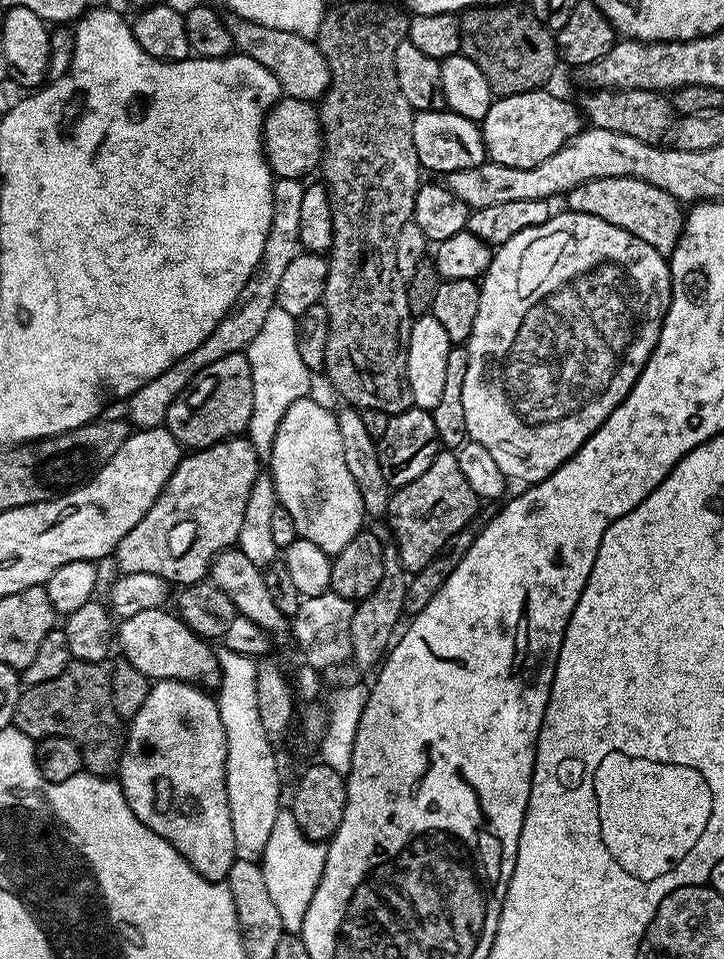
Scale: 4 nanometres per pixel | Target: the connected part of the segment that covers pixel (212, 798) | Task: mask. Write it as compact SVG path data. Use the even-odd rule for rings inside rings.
M157 680L151 685L141 709L134 714L127 725L124 737L124 753L120 755L118 779L120 789L124 792L130 810L149 830L162 838L166 838L166 842L170 842L170 846L174 846L174 850L178 850L178 854L182 854L182 858L186 858L186 862L190 862L190 866L203 880L224 882L228 879L230 866L236 861L234 829L230 826L230 806L226 794L226 746L230 743L230 737L227 730L222 726L222 718L216 705L216 696L212 694L207 696L203 691L207 692L203 687L186 680Z

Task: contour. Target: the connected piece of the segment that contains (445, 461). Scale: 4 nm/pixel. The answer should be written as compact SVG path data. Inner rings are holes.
M441 450L414 482L395 489L388 501L386 521L392 527L391 539L405 573L420 572L437 559L443 553L440 551L475 518L476 507L481 504L480 497L470 490L470 482L466 482L466 474L462 474L462 466L458 466L452 450Z

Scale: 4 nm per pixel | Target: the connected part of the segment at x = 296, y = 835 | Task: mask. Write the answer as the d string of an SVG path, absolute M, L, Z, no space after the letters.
M282 810L278 818L274 818L274 826L270 829L270 838L266 841L262 857L262 867L266 886L270 886L270 898L274 898L274 907L282 918L285 933L299 933L306 910L310 910L310 898L314 898L314 890L318 890L327 853L328 849L321 841L311 840L302 834L291 810Z

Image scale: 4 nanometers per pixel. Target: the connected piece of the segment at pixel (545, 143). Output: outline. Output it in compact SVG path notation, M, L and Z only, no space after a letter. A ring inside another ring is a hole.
M537 90L493 99L482 121L484 150L491 163L519 168L538 166L538 162L562 150L562 146L566 146L582 131L581 109L573 101L572 105L570 101L548 91Z

